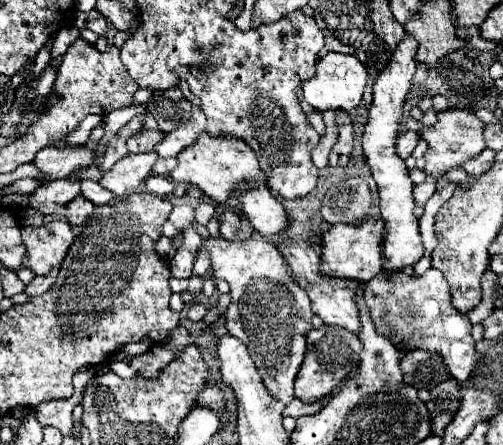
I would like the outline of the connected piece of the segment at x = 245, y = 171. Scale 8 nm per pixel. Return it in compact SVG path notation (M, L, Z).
M203 132L193 142L193 146L177 154L177 168L169 176L175 182L189 182L189 184L199 186L199 190L203 190L215 202L227 202L227 198L231 196L237 184L241 184L243 180L255 178L259 174L261 170L259 170L257 156L241 138L227 136L227 134L219 138L211 138L209 134Z

